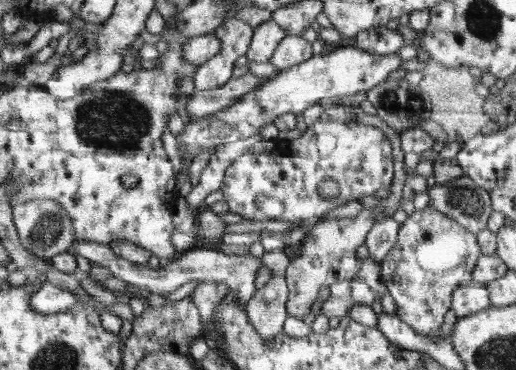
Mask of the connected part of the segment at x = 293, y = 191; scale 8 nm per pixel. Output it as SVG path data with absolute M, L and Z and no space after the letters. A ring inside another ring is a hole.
M324 117L295 141L277 139L273 143L287 143L287 153L244 153L238 155L226 170L222 192L229 211L245 220L285 221L300 226L312 225L324 219L337 207L359 201L363 195L373 195L391 187L395 179L393 143L377 127L361 125L357 121L345 124ZM333 178L339 182L339 195L325 199L320 195L320 182Z

